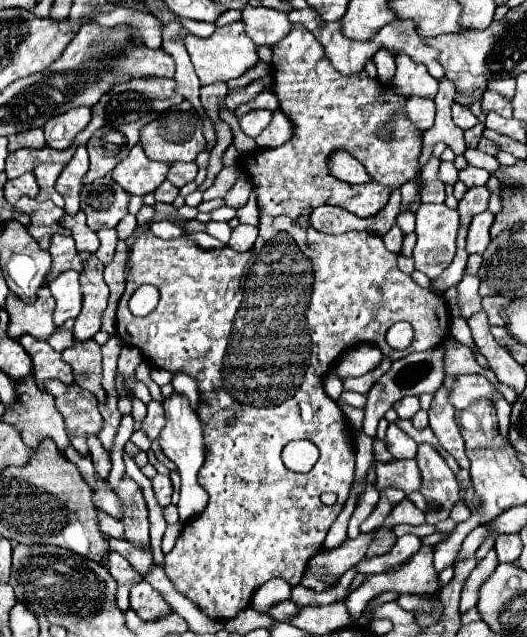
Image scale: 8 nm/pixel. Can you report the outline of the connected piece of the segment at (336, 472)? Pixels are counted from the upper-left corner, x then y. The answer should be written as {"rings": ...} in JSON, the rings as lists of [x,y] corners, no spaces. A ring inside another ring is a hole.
{"rings":[[[292,24],[292,30],[286,38],[282,38],[282,42],[278,42],[276,46],[272,46],[274,50],[274,60],[270,64],[270,74],[274,76],[274,84],[272,84],[272,92],[276,94],[278,100],[278,108],[288,116],[288,120],[294,126],[294,134],[290,138],[290,142],[278,146],[278,148],[270,148],[270,150],[256,150],[250,152],[246,156],[240,156],[242,164],[244,164],[244,172],[248,174],[248,178],[254,182],[254,188],[258,192],[258,208],[260,208],[260,236],[256,238],[256,244],[252,250],[248,252],[236,252],[232,248],[220,248],[220,250],[204,250],[200,246],[196,246],[192,240],[188,238],[172,238],[172,240],[162,240],[156,238],[150,230],[142,232],[132,248],[130,248],[130,270],[128,270],[128,278],[126,278],[126,290],[118,302],[118,310],[116,310],[116,334],[118,338],[126,344],[126,346],[134,346],[138,348],[144,358],[154,366],[154,368],[162,368],[168,370],[172,374],[188,374],[190,378],[196,380],[198,384],[198,394],[200,394],[200,402],[198,402],[198,418],[204,426],[204,466],[200,468],[198,474],[198,484],[210,494],[208,506],[204,508],[204,512],[200,512],[196,518],[192,518],[190,522],[184,524],[180,538],[176,540],[176,546],[166,554],[166,574],[168,578],[174,582],[176,590],[180,590],[180,594],[184,594],[186,598],[192,598],[192,602],[196,602],[196,606],[200,606],[200,610],[204,610],[204,614],[208,614],[208,618],[212,620],[230,620],[234,616],[238,616],[238,612],[242,612],[242,608],[246,608],[246,604],[252,600],[254,590],[258,590],[264,582],[268,582],[270,578],[284,578],[290,586],[296,586],[306,570],[310,558],[320,550],[320,546],[324,544],[326,532],[330,530],[332,522],[336,520],[336,516],[342,510],[342,504],[348,498],[352,480],[354,480],[354,456],[356,456],[356,442],[354,442],[354,430],[348,432],[348,420],[344,418],[344,412],[338,408],[338,404],[332,398],[314,398],[314,392],[318,396],[320,392],[320,378],[326,376],[332,366],[334,360],[338,360],[348,348],[362,344],[362,342],[370,342],[374,346],[378,346],[382,350],[384,356],[388,356],[390,360],[398,360],[404,358],[410,352],[422,352],[422,350],[430,350],[436,348],[446,336],[448,336],[448,326],[450,326],[450,312],[446,302],[442,300],[442,318],[440,318],[440,296],[432,290],[420,288],[408,274],[400,272],[396,266],[396,254],[388,252],[382,238],[378,234],[372,232],[348,232],[348,234],[340,234],[340,236],[330,236],[330,234],[322,234],[318,230],[314,230],[308,222],[308,214],[322,206],[322,204],[330,204],[330,206],[340,206],[346,208],[348,212],[368,218],[378,214],[394,188],[406,184],[408,180],[412,180],[418,174],[418,158],[420,158],[420,150],[422,150],[422,132],[404,116],[396,116],[396,120],[392,122],[392,140],[380,140],[376,136],[378,128],[382,128],[392,116],[394,110],[402,108],[406,98],[400,98],[390,86],[382,86],[378,80],[370,80],[366,76],[366,72],[354,74],[354,76],[342,76],[340,72],[334,70],[334,66],[328,62],[328,58],[324,56],[324,50],[320,46],[320,42],[300,24]],[[334,150],[346,150],[352,156],[358,158],[358,162],[362,162],[362,166],[366,168],[366,172],[370,174],[370,182],[366,184],[344,184],[340,180],[336,180],[334,176],[330,176],[328,172],[328,158]],[[142,284],[152,284],[158,288],[160,292],[160,302],[158,306],[144,318],[136,318],[130,310],[128,310],[128,300],[134,294],[136,288],[140,288]],[[394,322],[410,322],[414,328],[414,340],[406,350],[392,350],[386,344],[386,332]],[[290,440],[310,440],[318,446],[320,450],[320,460],[316,462],[316,466],[308,472],[308,474],[296,474],[292,470],[288,470],[280,458],[282,448],[290,442]],[[322,492],[336,492],[338,500],[332,506],[326,506],[320,502],[320,494]]]}

